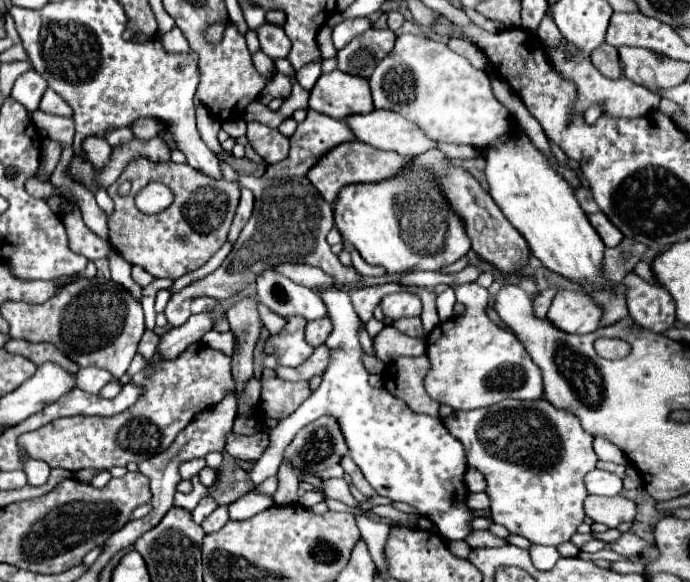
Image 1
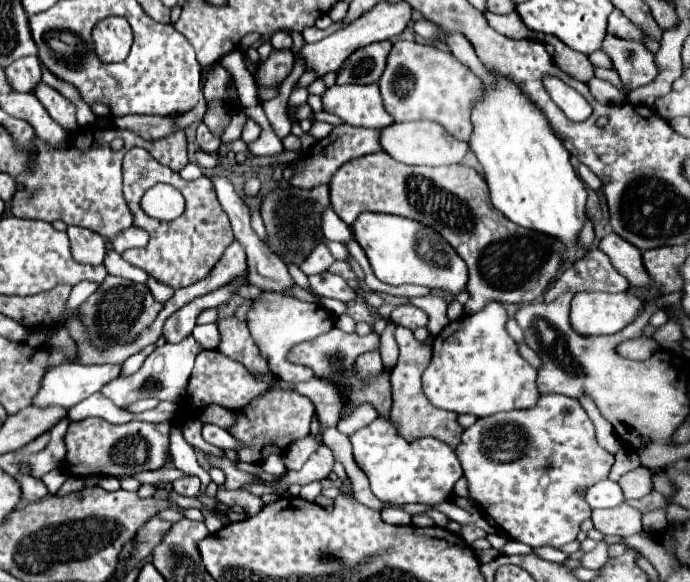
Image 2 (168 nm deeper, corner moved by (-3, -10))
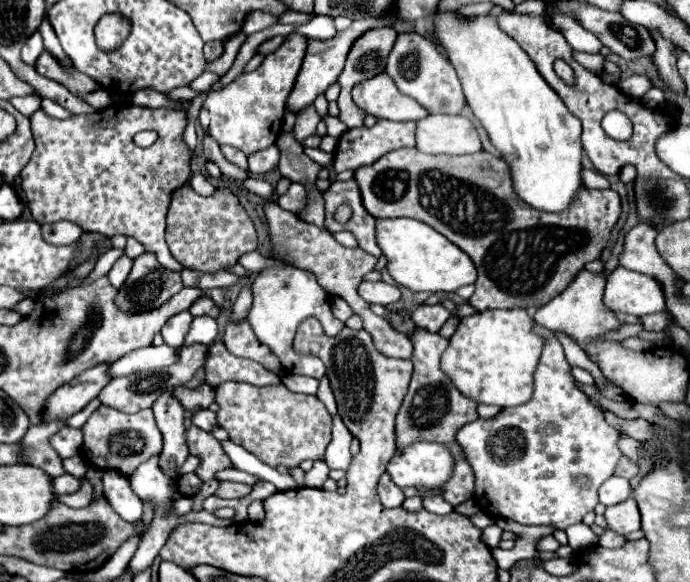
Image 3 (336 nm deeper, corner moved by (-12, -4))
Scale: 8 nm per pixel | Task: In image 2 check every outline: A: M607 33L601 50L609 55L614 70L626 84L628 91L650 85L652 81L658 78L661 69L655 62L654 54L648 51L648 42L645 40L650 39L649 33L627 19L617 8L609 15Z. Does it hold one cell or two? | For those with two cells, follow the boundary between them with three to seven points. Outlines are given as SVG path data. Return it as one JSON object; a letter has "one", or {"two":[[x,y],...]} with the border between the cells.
{"A":{"two":[[608,34],[612,34],[625,41],[635,41],[646,45]]}}

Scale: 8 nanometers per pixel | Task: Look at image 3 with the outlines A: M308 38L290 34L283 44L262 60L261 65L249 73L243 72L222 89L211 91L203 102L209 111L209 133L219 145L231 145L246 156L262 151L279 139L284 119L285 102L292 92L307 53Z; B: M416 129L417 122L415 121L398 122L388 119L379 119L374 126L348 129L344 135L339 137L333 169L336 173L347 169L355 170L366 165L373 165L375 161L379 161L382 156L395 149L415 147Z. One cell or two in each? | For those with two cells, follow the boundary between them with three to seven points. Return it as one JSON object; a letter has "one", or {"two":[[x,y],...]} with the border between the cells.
{"A":"one","B":"one"}

